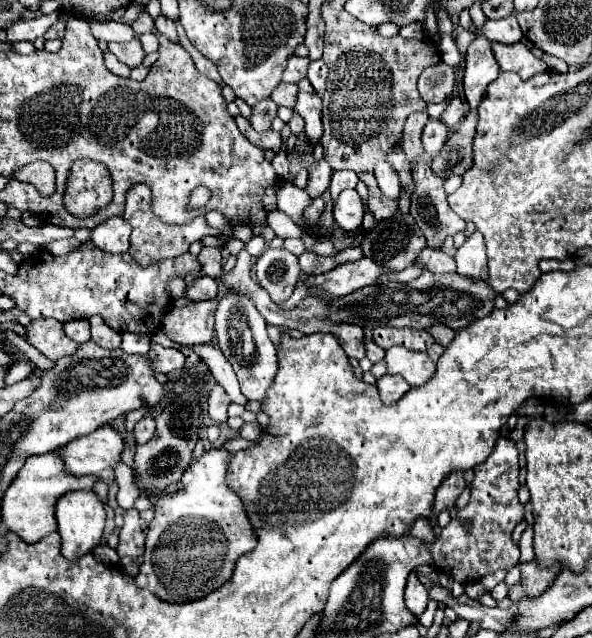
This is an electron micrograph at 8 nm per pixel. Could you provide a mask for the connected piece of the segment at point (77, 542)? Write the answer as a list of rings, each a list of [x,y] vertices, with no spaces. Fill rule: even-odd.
[[[85,489],[85,491],[65,493],[55,503],[55,515],[57,515],[57,525],[59,525],[59,535],[63,539],[61,553],[65,557],[69,557],[69,559],[81,557],[99,545],[99,539],[101,539],[103,527],[105,527],[105,505],[101,503],[101,499],[97,497],[95,491]]]

